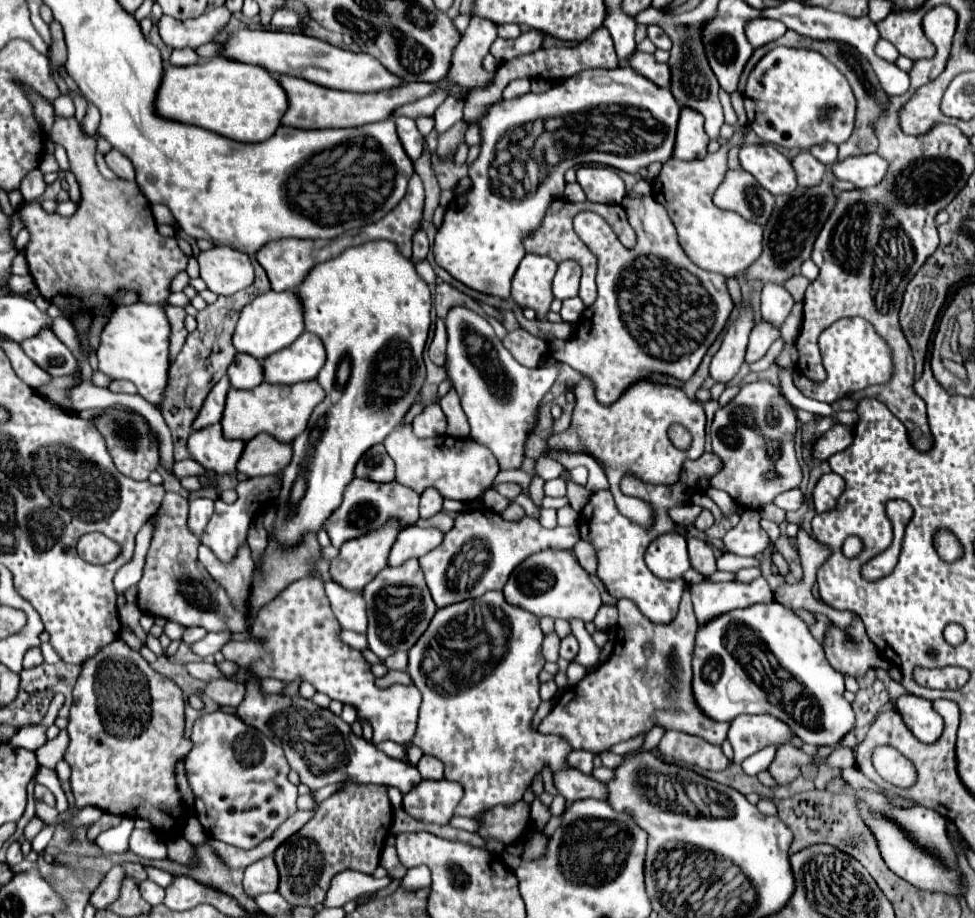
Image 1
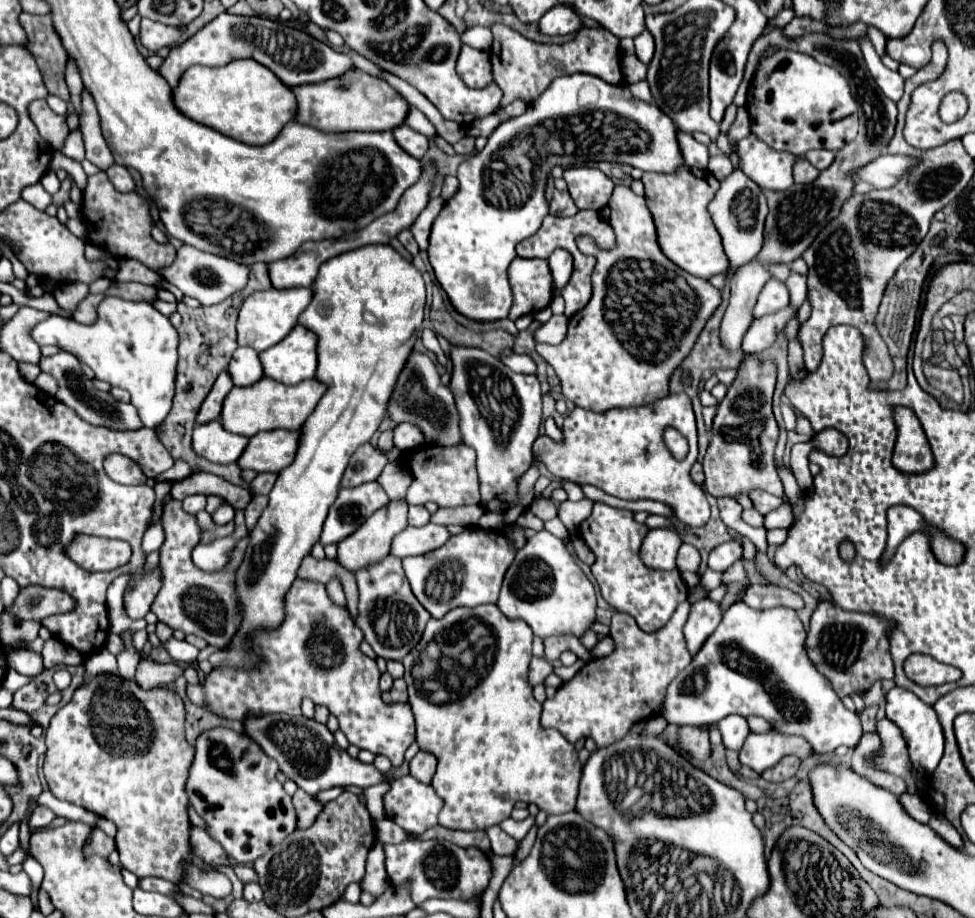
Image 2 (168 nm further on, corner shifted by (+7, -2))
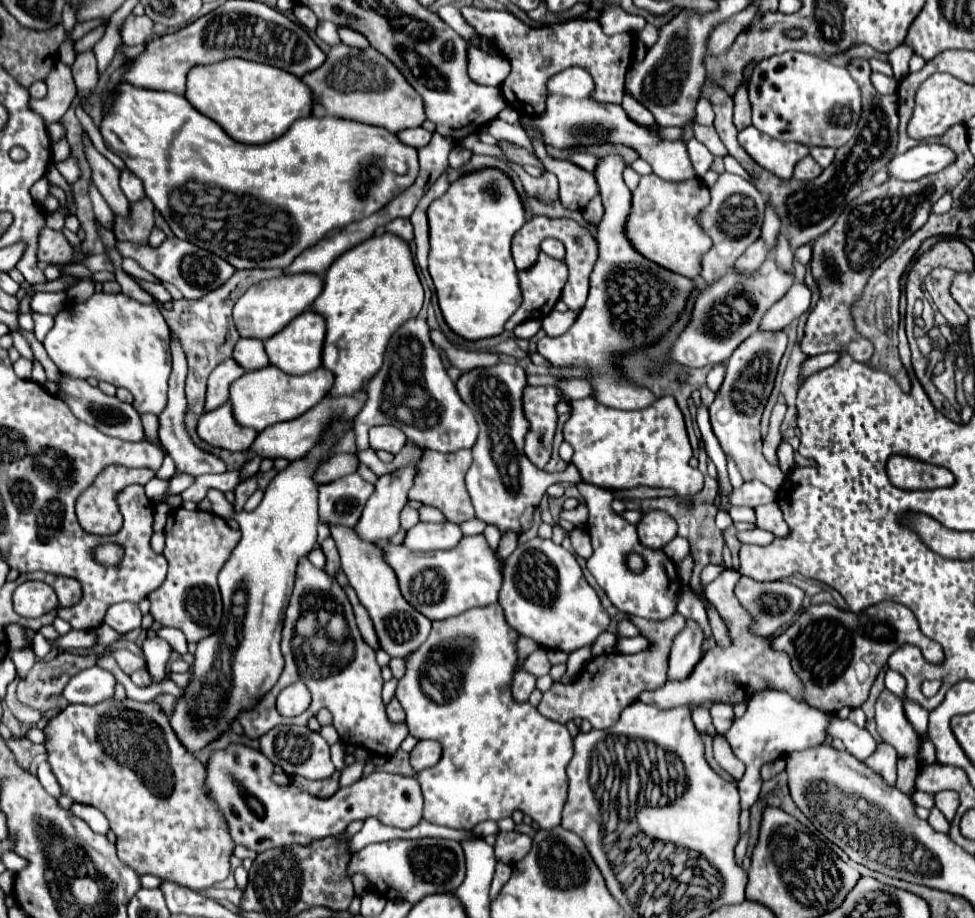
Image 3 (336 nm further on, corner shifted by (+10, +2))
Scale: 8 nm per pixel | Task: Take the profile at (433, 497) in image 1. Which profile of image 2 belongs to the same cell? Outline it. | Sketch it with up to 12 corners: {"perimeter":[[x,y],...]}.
{"perimeter":[[409,505],[409,525],[429,523],[429,511],[423,505]]}

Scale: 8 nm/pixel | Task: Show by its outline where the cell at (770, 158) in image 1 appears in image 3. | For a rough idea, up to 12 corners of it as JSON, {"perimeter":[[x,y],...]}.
{"perimeter":[[756,127],[738,141],[760,167],[790,179],[810,151],[772,139]]}

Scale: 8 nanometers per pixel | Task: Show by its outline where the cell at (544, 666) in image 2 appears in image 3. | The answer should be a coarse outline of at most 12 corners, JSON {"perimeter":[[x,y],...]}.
{"perimeter":[[520,669],[512,681],[512,697],[528,701],[536,677]]}

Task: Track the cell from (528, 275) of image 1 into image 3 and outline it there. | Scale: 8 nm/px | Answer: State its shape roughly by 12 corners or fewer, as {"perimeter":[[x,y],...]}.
{"perimeter":[[540,251],[520,271],[524,301],[508,331],[554,309],[568,279],[564,261]]}

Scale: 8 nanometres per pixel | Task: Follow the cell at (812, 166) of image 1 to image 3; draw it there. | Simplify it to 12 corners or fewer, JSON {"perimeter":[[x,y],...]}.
{"perimeter":[[808,155],[798,161],[794,177],[814,179],[822,167]]}

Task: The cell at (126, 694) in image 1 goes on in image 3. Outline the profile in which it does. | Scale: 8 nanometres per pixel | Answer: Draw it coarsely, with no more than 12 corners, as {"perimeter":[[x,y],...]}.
{"perimeter":[[160,705],[48,721],[62,793],[120,861],[194,891],[236,845]]}

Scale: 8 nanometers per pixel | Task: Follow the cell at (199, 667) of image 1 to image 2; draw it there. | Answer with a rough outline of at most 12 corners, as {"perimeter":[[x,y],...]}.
{"perimeter":[[143,661],[135,681],[143,689],[173,683],[185,673],[177,663]]}

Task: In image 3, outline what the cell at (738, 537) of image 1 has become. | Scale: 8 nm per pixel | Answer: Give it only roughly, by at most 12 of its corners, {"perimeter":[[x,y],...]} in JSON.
{"perimeter":[[708,565],[700,573],[700,583],[706,585],[724,571],[722,565]]}

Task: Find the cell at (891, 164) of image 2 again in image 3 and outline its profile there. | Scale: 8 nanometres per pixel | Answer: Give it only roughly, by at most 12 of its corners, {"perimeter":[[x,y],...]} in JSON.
{"perimeter":[[922,143],[888,165],[890,177],[938,173],[954,159],[950,147]]}

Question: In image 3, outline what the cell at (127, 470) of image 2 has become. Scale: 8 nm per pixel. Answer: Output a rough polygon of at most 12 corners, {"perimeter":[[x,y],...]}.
{"perimeter":[[106,467],[76,499],[86,533],[114,535],[123,525],[116,493],[146,485],[150,469]]}

